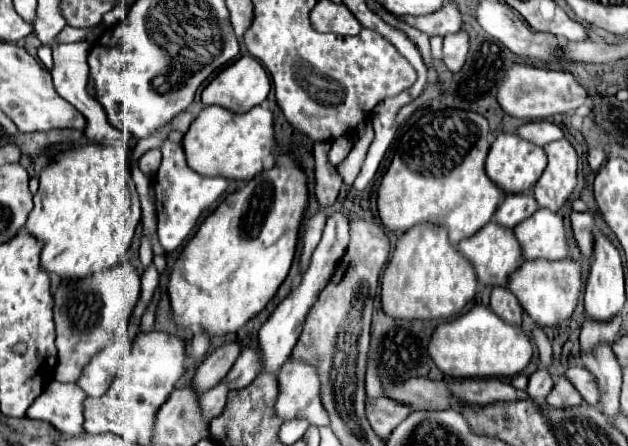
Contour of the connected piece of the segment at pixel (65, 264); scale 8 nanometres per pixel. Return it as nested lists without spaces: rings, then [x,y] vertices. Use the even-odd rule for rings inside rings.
[[[87,142],[71,150],[59,152],[39,176],[41,184],[33,197],[34,208],[23,226],[25,232],[33,234],[43,242],[41,266],[59,278],[81,278],[91,276],[99,270],[107,270],[125,258],[127,248],[135,236],[135,228],[141,220],[141,204],[131,178],[131,168],[125,156],[117,154],[113,144]]]

